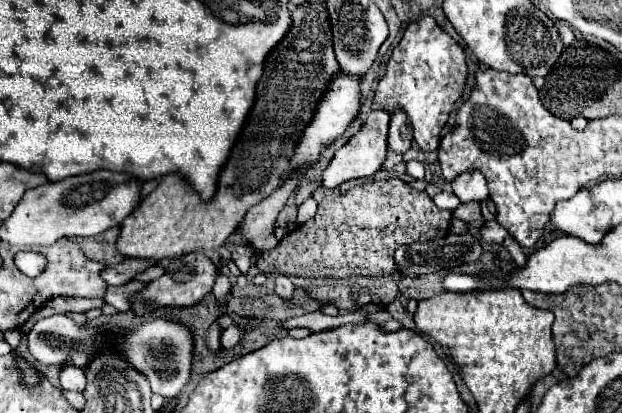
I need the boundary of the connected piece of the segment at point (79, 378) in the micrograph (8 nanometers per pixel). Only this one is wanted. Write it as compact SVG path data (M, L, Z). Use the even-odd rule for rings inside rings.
M63 365L59 371L59 383L61 383L61 389L67 389L67 391L83 391L85 375L75 365Z

